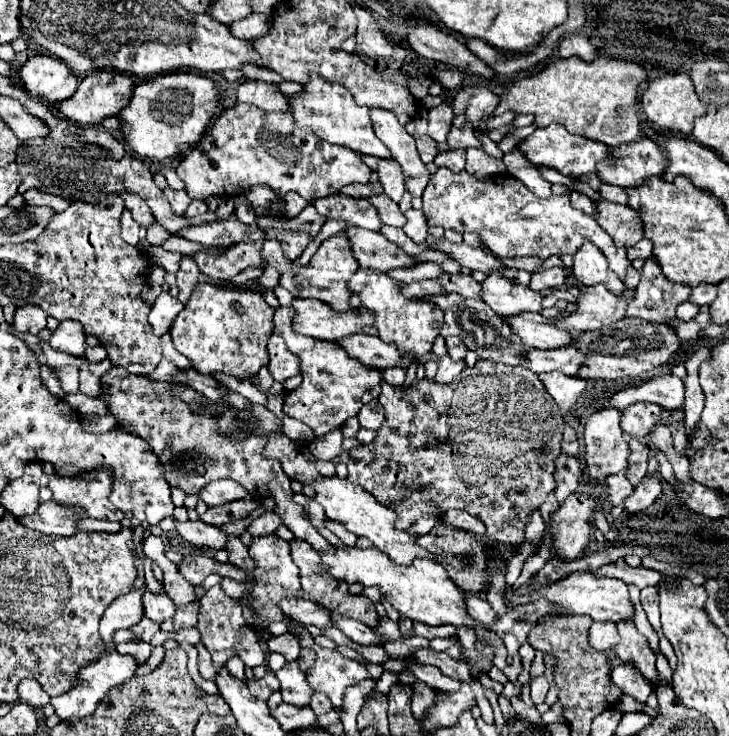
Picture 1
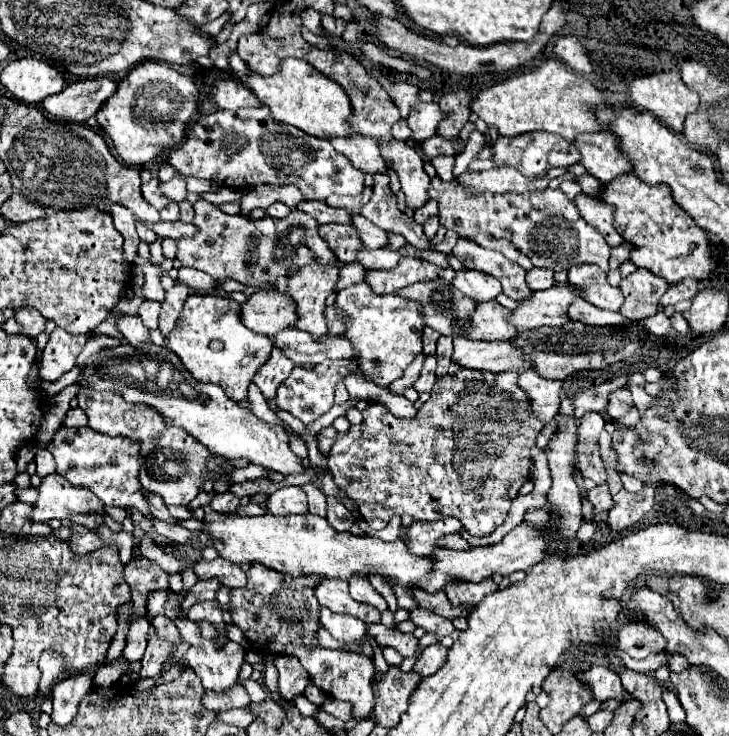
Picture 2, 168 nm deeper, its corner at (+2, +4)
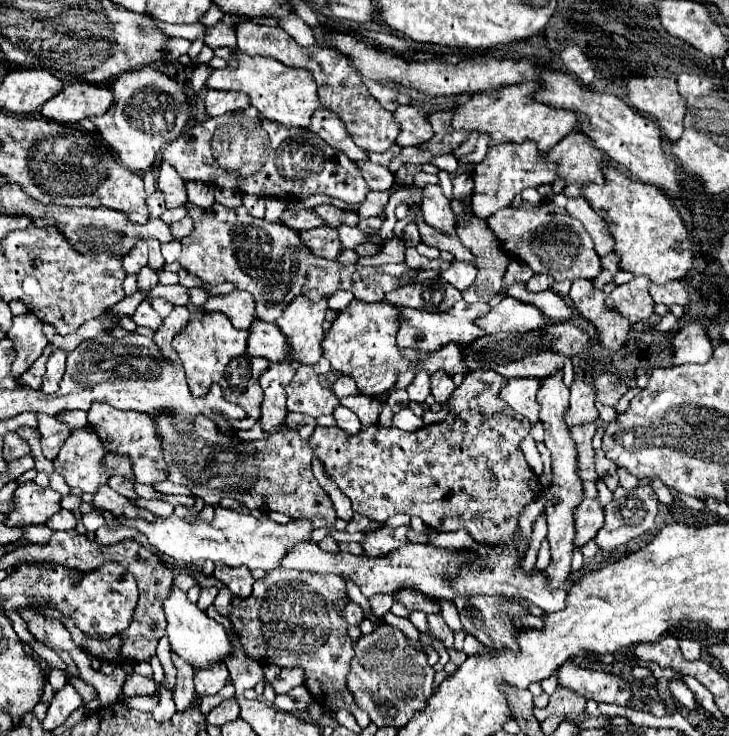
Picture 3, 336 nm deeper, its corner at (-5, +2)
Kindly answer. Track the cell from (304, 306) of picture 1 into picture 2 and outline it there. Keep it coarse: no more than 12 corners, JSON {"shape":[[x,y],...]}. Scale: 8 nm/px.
{"shape":[[258,290],[240,304],[252,332],[272,336],[290,328],[296,310],[288,296]]}

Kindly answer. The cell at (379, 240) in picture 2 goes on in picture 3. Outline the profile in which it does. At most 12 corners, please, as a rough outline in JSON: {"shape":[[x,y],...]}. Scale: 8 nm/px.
{"shape":[[341,226],[345,248],[357,248],[371,236],[359,226]]}

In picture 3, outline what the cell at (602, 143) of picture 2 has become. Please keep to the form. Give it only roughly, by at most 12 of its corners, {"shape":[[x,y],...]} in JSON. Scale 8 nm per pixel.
{"shape":[[583,132],[545,154],[567,184],[605,184],[609,158]]}

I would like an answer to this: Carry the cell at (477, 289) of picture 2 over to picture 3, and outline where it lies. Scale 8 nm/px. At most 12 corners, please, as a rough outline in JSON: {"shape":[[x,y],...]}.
{"shape":[[467,262],[451,264],[441,278],[461,292],[475,282],[477,268]]}

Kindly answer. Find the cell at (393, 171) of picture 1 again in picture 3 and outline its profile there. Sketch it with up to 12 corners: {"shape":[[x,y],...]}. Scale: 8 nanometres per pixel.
{"shape":[[317,110],[311,132],[329,146],[341,150],[353,162],[367,160],[339,116]]}

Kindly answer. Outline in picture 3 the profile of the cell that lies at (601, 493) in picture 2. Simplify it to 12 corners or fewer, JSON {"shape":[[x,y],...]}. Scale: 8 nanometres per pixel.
{"shape":[[585,498],[575,514],[577,546],[603,526],[603,506]]}

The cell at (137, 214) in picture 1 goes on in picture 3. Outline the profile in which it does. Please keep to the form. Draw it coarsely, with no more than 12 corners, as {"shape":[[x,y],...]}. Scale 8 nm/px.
{"shape":[[147,240],[149,266],[161,268],[165,264],[161,256],[159,240]]}

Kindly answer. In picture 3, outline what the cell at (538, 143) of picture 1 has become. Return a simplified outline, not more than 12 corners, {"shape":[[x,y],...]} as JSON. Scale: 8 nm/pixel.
{"shape":[[533,140],[493,144],[473,170],[485,220],[523,188],[553,184]]}

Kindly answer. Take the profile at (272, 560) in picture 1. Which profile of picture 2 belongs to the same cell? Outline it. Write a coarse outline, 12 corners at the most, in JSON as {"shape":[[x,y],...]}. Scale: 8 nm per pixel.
{"shape":[[252,564],[230,616],[254,652],[296,656],[312,684],[374,708],[374,662],[320,646],[306,582]]}

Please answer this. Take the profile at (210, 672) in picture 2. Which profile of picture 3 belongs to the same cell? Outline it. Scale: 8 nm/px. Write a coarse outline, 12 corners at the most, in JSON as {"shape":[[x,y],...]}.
{"shape":[[173,586],[163,602],[171,648],[193,668],[233,654],[225,628]]}

